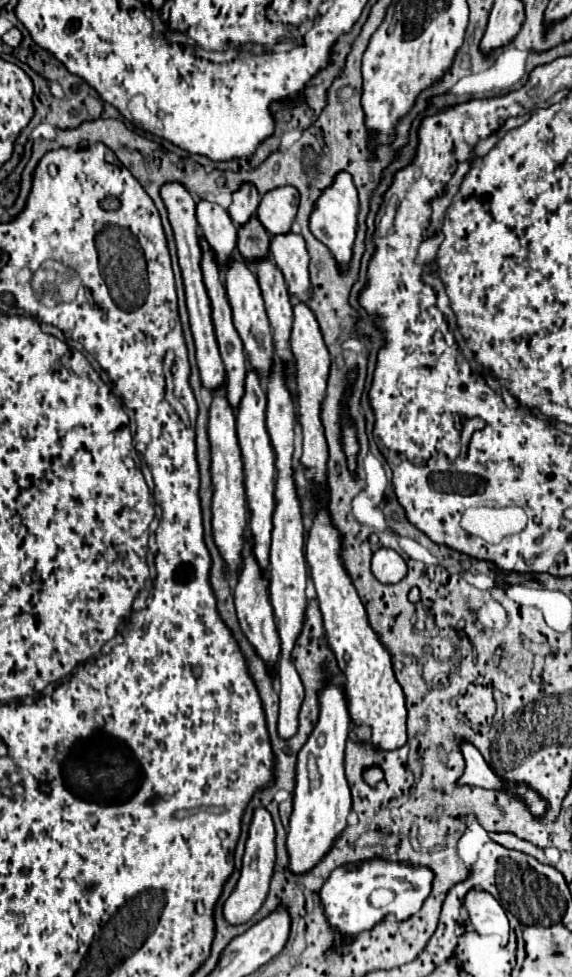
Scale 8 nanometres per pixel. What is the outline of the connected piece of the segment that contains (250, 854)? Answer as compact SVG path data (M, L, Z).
M258 809L254 813L252 823L250 823L250 835L246 841L246 853L244 853L244 861L242 861L242 877L238 879L236 889L232 891L228 901L224 903L224 917L226 917L226 921L230 921L230 925L246 923L260 909L260 905L266 899L268 885L270 885L270 879L274 873L274 861L276 861L274 823L272 823L272 817L266 809Z

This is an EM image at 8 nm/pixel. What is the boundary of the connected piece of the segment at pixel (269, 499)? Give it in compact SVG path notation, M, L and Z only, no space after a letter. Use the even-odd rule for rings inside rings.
M248 369L244 381L244 395L236 407L236 425L238 441L242 449L244 473L246 473L246 499L250 509L250 533L252 533L252 551L262 569L268 569L268 549L270 549L270 531L272 531L272 511L274 511L274 451L266 431L266 393L262 389L256 369Z

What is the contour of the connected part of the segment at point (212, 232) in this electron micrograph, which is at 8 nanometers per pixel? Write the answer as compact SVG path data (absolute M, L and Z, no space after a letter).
M200 199L196 205L196 217L200 229L216 253L218 265L224 269L226 261L234 255L236 247L236 225L230 219L228 211L218 203L210 203L208 199Z

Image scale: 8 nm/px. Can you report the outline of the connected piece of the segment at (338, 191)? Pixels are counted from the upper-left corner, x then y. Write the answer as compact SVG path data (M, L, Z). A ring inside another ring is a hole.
M340 171L336 173L330 187L326 187L320 197L314 203L314 209L310 213L310 231L316 239L320 239L336 257L338 267L342 271L348 269L348 261L352 255L352 243L356 237L356 213L358 213L358 193L352 183L350 173Z

